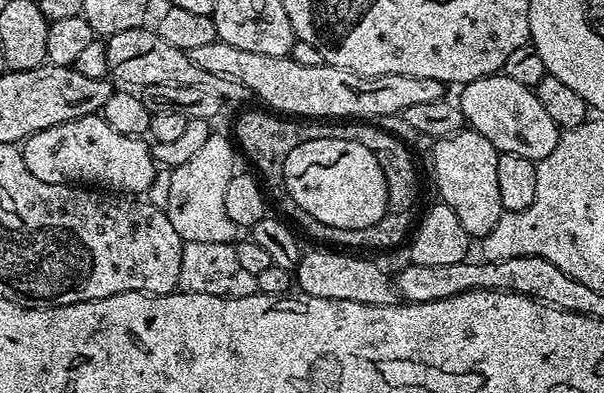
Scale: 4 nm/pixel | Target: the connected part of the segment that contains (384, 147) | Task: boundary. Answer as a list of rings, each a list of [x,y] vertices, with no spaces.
[[[252,109],[237,119],[236,133],[234,132],[235,144],[243,156],[244,153],[248,156],[249,163],[256,165],[255,172],[258,174],[263,188],[269,194],[276,193],[276,201],[280,204],[281,209],[279,212],[285,218],[295,222],[297,226],[300,224],[306,232],[314,234],[317,242],[324,238],[324,225],[317,225],[309,213],[298,208],[294,199],[284,189],[284,183],[281,180],[284,176],[286,155],[290,155],[290,151],[294,151],[294,147],[315,137],[350,137],[360,141],[362,147],[374,151],[374,155],[378,159],[378,167],[382,167],[382,171],[386,175],[389,210],[393,213],[412,213],[415,210],[416,200],[420,197],[420,173],[416,170],[415,159],[417,160],[417,158],[414,156],[413,150],[409,149],[401,138],[399,141],[394,134],[387,133],[384,129],[375,129],[372,126],[375,124],[372,123],[313,123],[308,119],[293,119],[291,116],[277,115],[272,111],[263,112],[259,113],[258,110]]]

